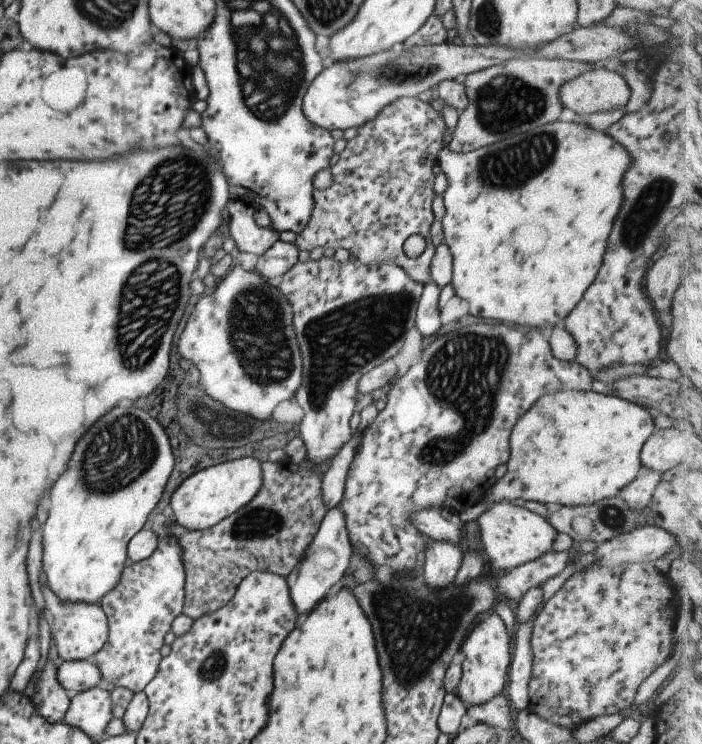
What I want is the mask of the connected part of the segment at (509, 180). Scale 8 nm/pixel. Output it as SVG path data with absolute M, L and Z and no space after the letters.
M576 121L552 122L540 128L534 128L526 134L512 135L506 140L500 140L496 144L483 146L472 152L452 152L446 144L438 154L437 164L448 176L448 188L443 194L444 218L443 242L448 245L453 256L452 288L456 296L466 300L470 304L469 312L472 316L496 320L502 324L516 324L516 326L530 326L530 328L554 328L556 324L564 322L566 316L572 312L572 308L582 300L584 290L594 282L598 268L602 266L602 256L606 250L606 240L612 230L614 218L618 214L618 208L622 204L622 188L620 182L624 180L622 174L630 168L630 154L624 146L614 144L610 136L604 136L602 130L592 130L585 123Z

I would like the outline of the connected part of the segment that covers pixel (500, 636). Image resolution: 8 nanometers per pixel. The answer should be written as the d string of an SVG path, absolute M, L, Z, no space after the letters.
M491 611L484 620L478 620L476 626L472 628L472 632L464 638L460 652L465 654L465 658L462 662L462 676L456 693L467 708L480 706L480 704L492 700L506 688L508 684L507 675L512 660L510 641L506 625L494 611Z

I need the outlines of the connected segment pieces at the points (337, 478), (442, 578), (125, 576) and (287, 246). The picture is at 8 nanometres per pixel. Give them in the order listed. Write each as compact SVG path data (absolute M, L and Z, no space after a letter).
M357 429L325 469L321 494L327 510L334 509L342 500L347 472L361 443L361 434L362 432Z
M428 540L426 556L422 558L420 574L424 582L432 588L444 588L455 582L455 578L463 563L460 546L444 544L442 540Z
M168 511L152 518L150 530L158 536L154 554L142 562L125 566L116 588L100 600L108 619L109 634L106 644L90 658L90 662L100 668L103 684L128 688L134 694L144 691L154 678L162 660L160 648L164 646L164 636L172 630L176 616L183 612L185 574L183 556L180 556L183 552L178 538L170 534L171 519Z
M276 240L262 256L259 256L252 272L268 280L278 280L298 262L298 252L296 243Z

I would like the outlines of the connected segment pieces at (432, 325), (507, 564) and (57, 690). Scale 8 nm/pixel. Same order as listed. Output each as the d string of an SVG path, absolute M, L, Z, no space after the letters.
M430 281L423 285L422 296L418 300L417 314L415 316L416 328L418 332L428 338L436 336L436 332L441 326L440 309L438 306L440 288Z
M499 501L477 518L480 538L489 564L500 570L512 570L544 556L552 550L558 531L540 516L513 502Z
M48 660L46 666L40 670L40 682L36 686L36 695L33 699L41 715L51 723L62 722L71 700L62 684L58 682L56 674L58 664Z

